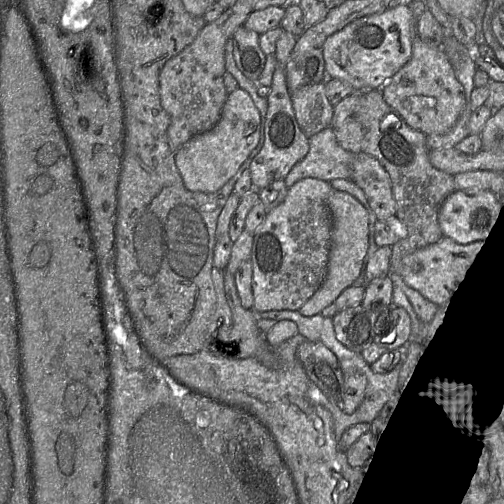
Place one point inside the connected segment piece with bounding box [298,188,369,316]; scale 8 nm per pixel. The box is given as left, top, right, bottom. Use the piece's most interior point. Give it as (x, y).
(349, 243)

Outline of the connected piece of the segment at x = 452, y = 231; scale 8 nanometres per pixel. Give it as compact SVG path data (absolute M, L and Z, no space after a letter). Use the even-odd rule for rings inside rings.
M455 190L441 204L438 212L438 224L444 237L457 243L465 243L485 238L490 234L501 212L502 210L495 202L494 194L490 192L467 194Z

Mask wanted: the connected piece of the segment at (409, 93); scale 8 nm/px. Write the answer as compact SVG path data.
M415 35L412 55L381 87L386 103L395 109L408 126L425 135L443 135L457 123L465 105L464 88L441 47L432 47Z

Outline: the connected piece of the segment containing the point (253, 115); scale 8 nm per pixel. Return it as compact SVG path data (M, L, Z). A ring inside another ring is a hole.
M241 88L228 93L218 123L210 131L192 137L174 153L184 186L194 192L219 190L257 146L260 134L260 112L251 96Z

